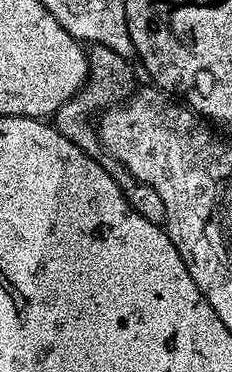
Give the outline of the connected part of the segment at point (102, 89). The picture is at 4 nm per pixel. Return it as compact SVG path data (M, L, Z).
M90 45L87 52L87 80L77 95L69 98L69 102L65 102L65 106L61 106L55 111L53 126L62 136L69 138L69 142L73 142L73 146L77 146L89 158L93 158L103 167L105 174L109 174L109 178L113 178L113 182L117 182L121 194L125 194L129 206L133 206L133 210L137 210L137 214L141 214L141 218L149 218L149 222L163 226L167 223L167 211L165 202L161 202L161 194L157 194L157 190L153 190L153 186L145 186L145 182L133 178L133 174L129 174L129 170L125 170L123 163L109 155L104 150L102 142L99 141L97 117L104 110L122 104L132 92L136 91L137 83L135 84L135 72L131 69L131 63L132 61L128 57L117 54L117 50L109 50L109 46Z

